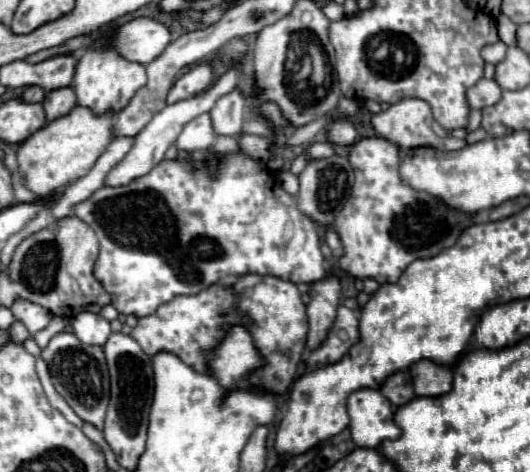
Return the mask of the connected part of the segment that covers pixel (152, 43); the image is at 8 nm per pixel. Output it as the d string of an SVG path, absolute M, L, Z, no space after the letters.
M137 17L129 23L123 23L113 33L113 47L129 61L139 61L143 65L157 59L165 47L171 43L171 31L167 25Z

